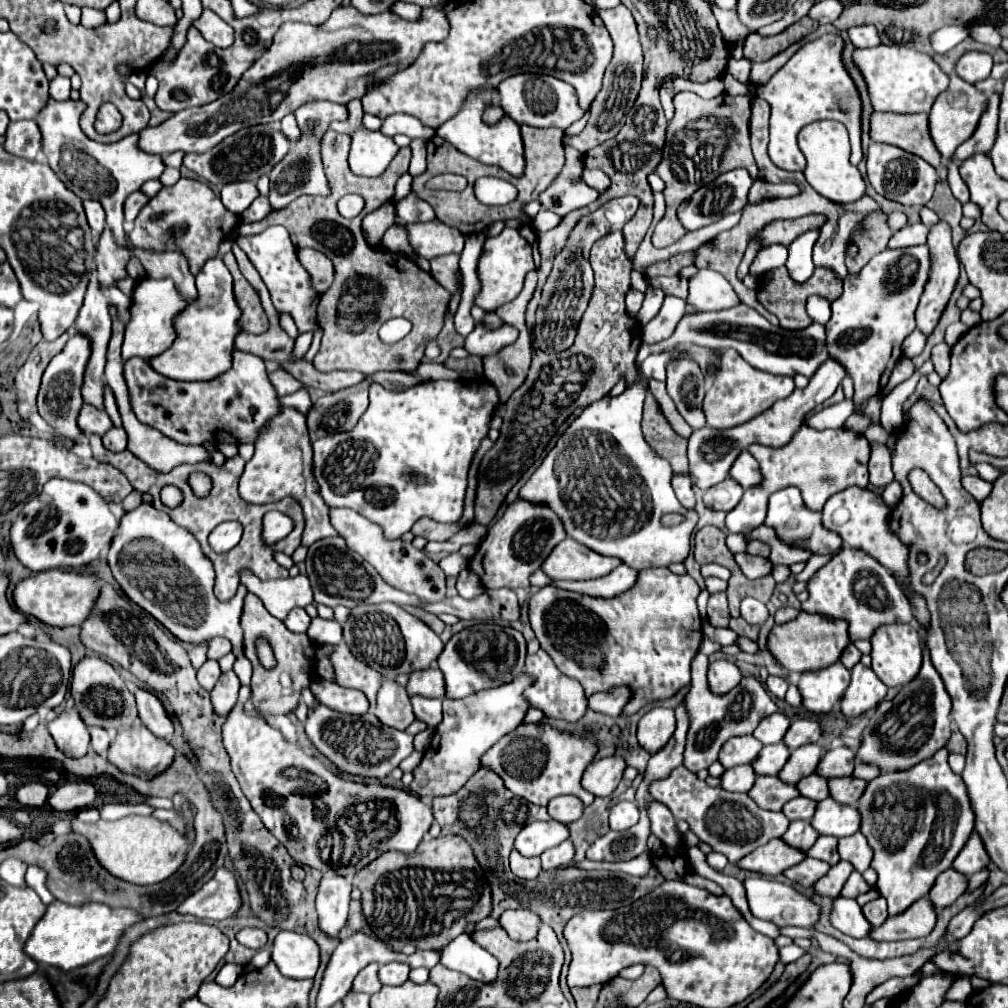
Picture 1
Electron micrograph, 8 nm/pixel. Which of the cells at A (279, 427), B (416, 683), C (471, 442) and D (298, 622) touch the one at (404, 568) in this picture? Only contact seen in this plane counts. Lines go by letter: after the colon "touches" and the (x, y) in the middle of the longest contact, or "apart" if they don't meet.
A: touches (330, 522)
B: apart
C: touches (368, 518)
D: apart

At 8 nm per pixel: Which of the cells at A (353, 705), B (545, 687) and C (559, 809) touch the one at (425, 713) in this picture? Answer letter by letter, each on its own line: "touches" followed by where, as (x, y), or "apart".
A: apart
B: apart
C: apart

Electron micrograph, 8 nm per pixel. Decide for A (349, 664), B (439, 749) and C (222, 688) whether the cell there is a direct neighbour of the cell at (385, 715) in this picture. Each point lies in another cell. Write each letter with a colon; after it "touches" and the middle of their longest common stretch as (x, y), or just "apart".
A: touches (376, 693)
B: apart
C: apart

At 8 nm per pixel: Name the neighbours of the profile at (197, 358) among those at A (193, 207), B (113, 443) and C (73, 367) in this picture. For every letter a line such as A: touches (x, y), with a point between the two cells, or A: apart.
A: touches (213, 257)
B: apart
C: apart

